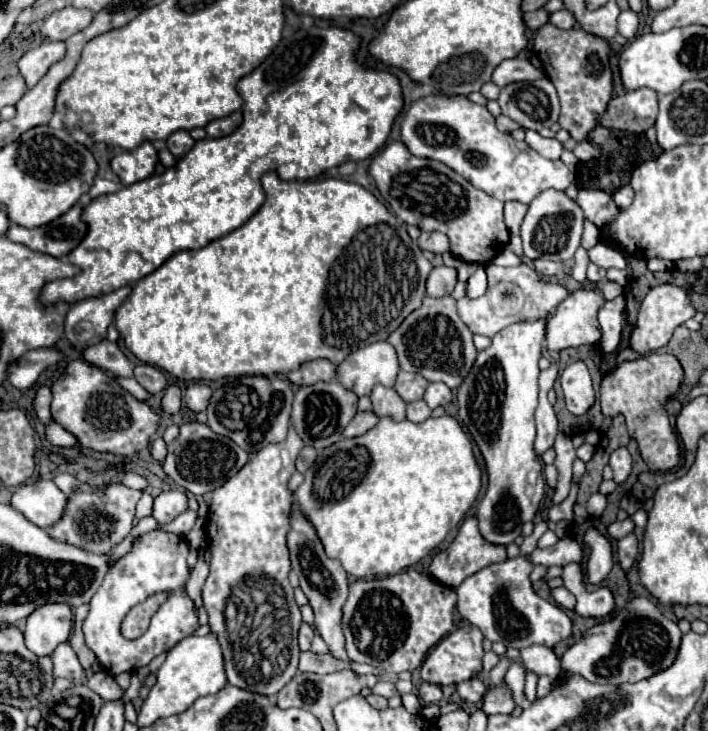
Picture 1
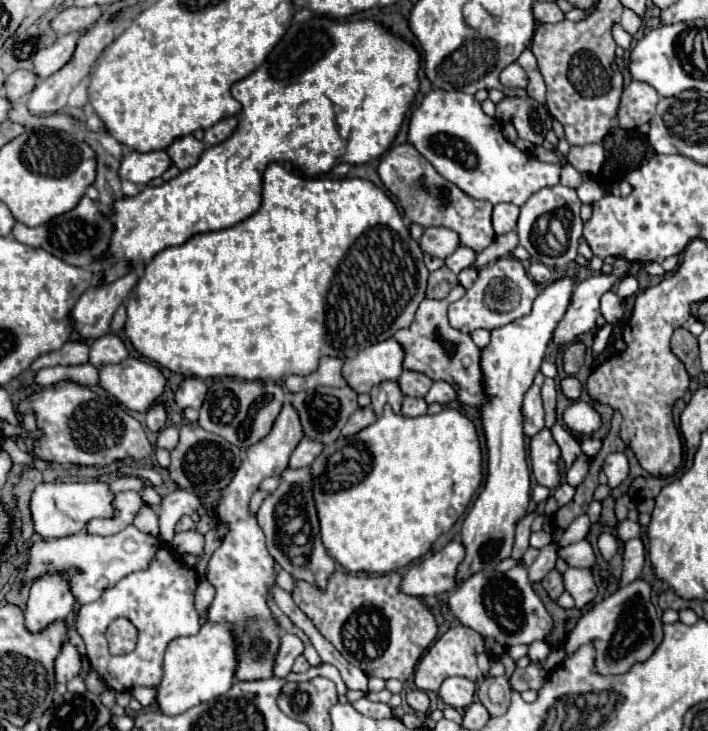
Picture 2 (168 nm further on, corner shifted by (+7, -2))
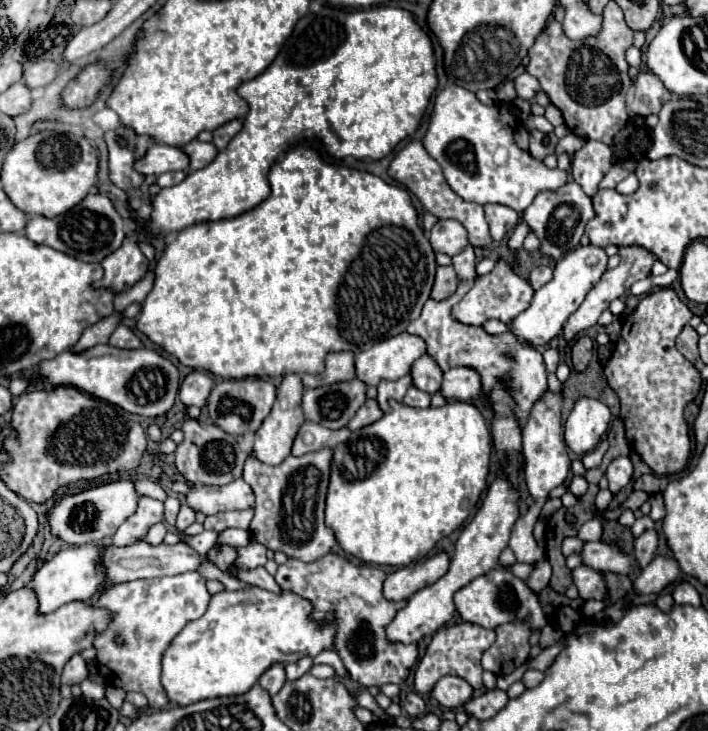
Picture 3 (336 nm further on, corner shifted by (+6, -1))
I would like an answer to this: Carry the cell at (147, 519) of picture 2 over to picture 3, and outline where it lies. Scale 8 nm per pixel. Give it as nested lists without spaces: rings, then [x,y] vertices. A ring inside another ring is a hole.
[[[159,523],[159,525],[153,525],[153,527],[149,529],[149,533],[147,533],[145,541],[147,541],[149,545],[161,545],[161,543],[163,543],[163,537],[165,537],[165,533],[167,533],[167,529],[165,529],[165,525],[163,525],[163,523]]]

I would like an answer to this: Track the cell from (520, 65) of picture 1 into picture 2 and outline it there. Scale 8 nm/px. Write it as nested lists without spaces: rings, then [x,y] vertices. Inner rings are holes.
[[[510,64],[500,72],[500,82],[506,88],[526,88],[528,86],[528,78],[526,72],[520,68],[520,64]]]

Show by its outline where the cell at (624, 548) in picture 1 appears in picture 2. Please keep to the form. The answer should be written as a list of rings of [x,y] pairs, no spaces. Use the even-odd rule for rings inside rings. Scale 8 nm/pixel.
[[[632,538],[624,544],[624,572],[622,572],[622,582],[628,584],[628,582],[634,582],[640,572],[642,572],[642,566],[644,566],[644,544],[640,538]]]

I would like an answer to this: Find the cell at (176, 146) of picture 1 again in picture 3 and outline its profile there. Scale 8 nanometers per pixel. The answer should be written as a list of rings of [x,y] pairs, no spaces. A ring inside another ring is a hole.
[[[197,139],[191,141],[183,149],[187,149],[187,155],[191,157],[191,165],[189,165],[191,171],[197,171],[197,169],[207,167],[215,159],[215,155],[217,155],[217,149],[215,149],[213,143],[201,143]]]

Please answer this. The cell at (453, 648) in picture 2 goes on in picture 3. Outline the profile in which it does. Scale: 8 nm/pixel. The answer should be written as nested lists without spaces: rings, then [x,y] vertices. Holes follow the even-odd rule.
[[[453,623],[453,625],[445,625],[441,627],[431,643],[427,645],[425,655],[421,657],[417,669],[415,669],[415,691],[419,695],[429,695],[435,681],[439,681],[445,675],[457,675],[461,679],[467,679],[467,683],[479,693],[483,691],[483,683],[481,683],[481,655],[485,649],[489,649],[495,641],[495,633],[489,629],[483,629],[479,625],[473,623]]]

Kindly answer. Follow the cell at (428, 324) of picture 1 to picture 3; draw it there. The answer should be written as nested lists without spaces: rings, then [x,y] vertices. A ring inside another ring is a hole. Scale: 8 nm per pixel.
[[[471,245],[463,253],[453,257],[453,267],[459,275],[459,287],[457,287],[455,295],[449,299],[443,299],[443,301],[429,299],[425,303],[419,319],[411,321],[407,331],[425,339],[427,355],[431,355],[443,371],[447,371],[451,367],[459,367],[459,365],[471,365],[473,369],[477,369],[481,375],[481,381],[483,381],[483,395],[487,395],[491,391],[491,385],[495,385],[495,381],[499,377],[505,377],[505,381],[511,389],[511,395],[515,397],[515,403],[517,403],[515,413],[521,421],[527,421],[527,413],[531,411],[531,405],[543,395],[543,389],[547,389],[547,371],[545,371],[543,355],[533,345],[521,343],[511,333],[511,329],[507,329],[501,335],[489,335],[489,333],[485,333],[483,327],[463,325],[463,323],[455,321],[451,317],[453,301],[461,301],[465,297],[465,293],[473,287],[475,277],[477,277],[475,253],[473,253]]]

